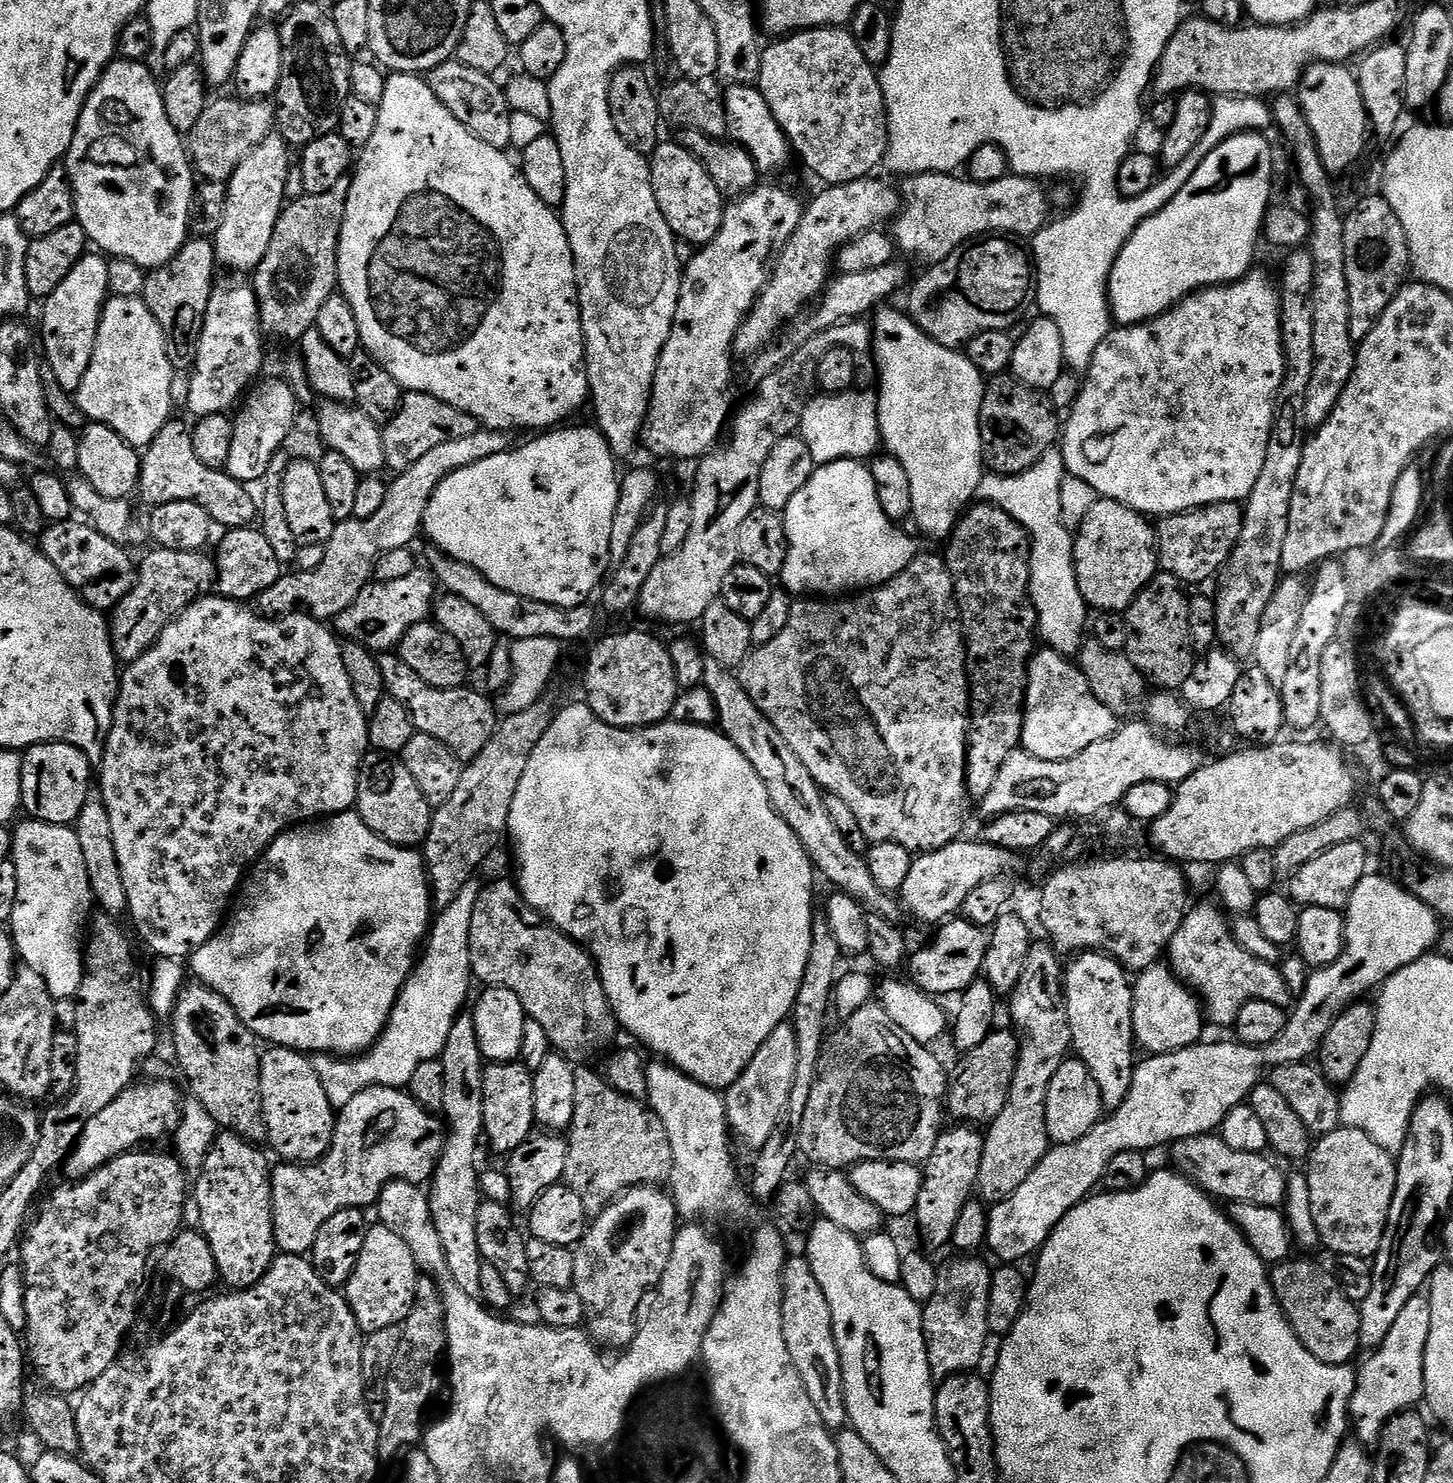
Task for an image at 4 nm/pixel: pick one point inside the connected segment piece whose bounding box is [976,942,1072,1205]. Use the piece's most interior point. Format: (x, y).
(1015, 1142)

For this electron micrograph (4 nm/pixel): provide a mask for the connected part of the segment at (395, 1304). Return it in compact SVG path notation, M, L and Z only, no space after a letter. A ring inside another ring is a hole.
M388 1232L385 1235L384 1253L372 1252L376 1244L376 1236L370 1234L362 1246L362 1255L358 1258L352 1277L347 1281L346 1295L354 1302L356 1321L360 1324L360 1331L380 1332L383 1328L392 1328L403 1321L407 1311L411 1308L416 1297L416 1282L418 1269L412 1263L412 1256L404 1248L402 1238L398 1234Z

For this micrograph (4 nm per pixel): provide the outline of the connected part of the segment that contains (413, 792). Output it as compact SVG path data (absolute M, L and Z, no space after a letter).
M369 751L360 765L358 778L358 794L356 795L355 811L360 821L386 842L396 844L400 848L416 848L423 845L430 834L432 825L433 805L418 790L414 778L410 778L410 770L406 770L403 759L392 754L381 754Z

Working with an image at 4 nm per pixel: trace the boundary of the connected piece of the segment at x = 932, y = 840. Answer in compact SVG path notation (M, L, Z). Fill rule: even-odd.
M917 555L916 559L910 562L907 570L898 573L890 582L886 582L878 588L849 595L847 598L836 598L831 602L824 598L797 599L790 610L790 622L786 622L786 627L783 628L782 634L778 634L778 638L774 638L774 642L766 642L753 650L744 660L744 663L740 665L738 675L740 684L746 690L746 694L750 694L754 706L758 706L758 710L762 710L762 714L772 723L774 730L778 730L783 747L791 753L795 763L800 763L825 788L825 790L823 789L825 793L833 792L852 811L852 816L856 819L856 824L860 827L861 834L868 839L868 842L881 844L882 842L890 842L892 840L896 844L901 844L903 848L907 848L913 854L923 854L925 852L937 852L939 848L944 848L947 844L952 844L955 840L961 839L963 832L960 831L964 828L964 800L967 801L969 799L968 787L966 786L966 766L968 765L968 730L970 727L970 685L968 683L968 654L964 646L964 624L960 621L960 607L956 601L956 587L952 581L948 563L944 561L943 555Z

